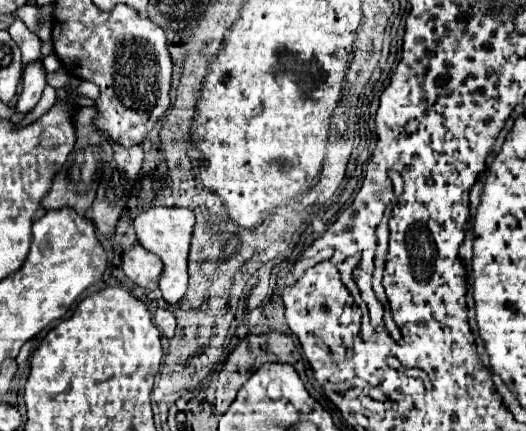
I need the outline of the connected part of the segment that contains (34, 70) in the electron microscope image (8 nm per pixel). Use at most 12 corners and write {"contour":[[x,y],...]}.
{"contour":[[42,60],[24,66],[18,112],[30,112],[46,86]]}

